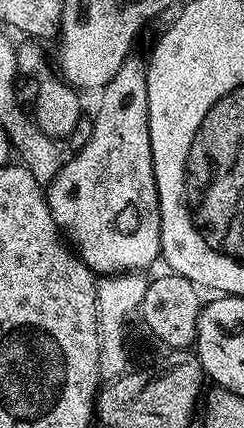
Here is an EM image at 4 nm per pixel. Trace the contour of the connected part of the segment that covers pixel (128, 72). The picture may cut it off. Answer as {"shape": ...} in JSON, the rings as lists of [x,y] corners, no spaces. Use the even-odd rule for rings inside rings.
{"shape":[[[132,55],[121,63],[121,71],[113,77],[108,85],[101,91],[103,102],[99,105],[99,114],[94,114],[94,127],[92,138],[89,143],[83,146],[74,155],[68,156],[63,162],[63,166],[57,171],[55,178],[46,186],[47,206],[57,223],[60,233],[69,242],[70,248],[74,250],[78,257],[90,267],[92,273],[96,275],[114,275],[117,273],[129,273],[132,271],[146,270],[146,265],[151,265],[161,257],[159,244],[161,243],[161,215],[159,214],[159,196],[157,195],[157,183],[155,182],[155,172],[153,171],[153,151],[151,150],[151,140],[149,139],[149,99],[147,98],[147,62],[141,56]]]}

